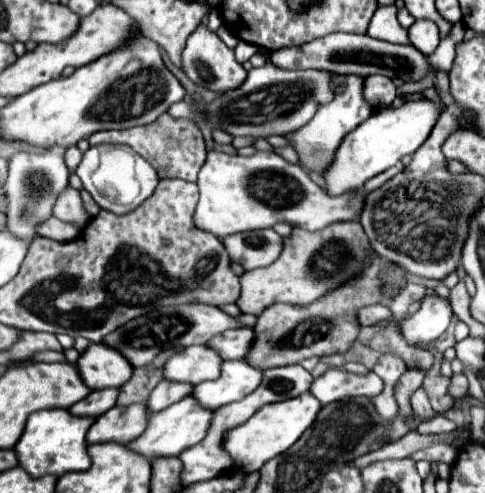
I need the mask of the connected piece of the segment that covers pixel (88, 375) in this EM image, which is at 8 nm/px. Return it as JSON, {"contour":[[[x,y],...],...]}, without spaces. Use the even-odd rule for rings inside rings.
{"contour":[[[91,343],[75,367],[91,391],[121,387],[133,373],[133,367],[127,363],[127,359],[115,349],[107,349],[103,343]]]}

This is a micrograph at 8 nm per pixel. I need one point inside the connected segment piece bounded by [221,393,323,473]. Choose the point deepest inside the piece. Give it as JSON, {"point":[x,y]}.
{"point":[273,429]}

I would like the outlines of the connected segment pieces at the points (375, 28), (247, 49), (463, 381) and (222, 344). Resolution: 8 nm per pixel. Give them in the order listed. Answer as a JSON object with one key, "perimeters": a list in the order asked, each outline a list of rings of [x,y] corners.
{"perimeters":[[[[394,4],[377,8],[369,23],[367,34],[391,43],[409,43],[407,29],[403,29],[397,21],[397,7]]],[[[239,41],[239,45],[235,47],[235,57],[237,57],[239,63],[245,63],[245,61],[249,61],[251,55],[257,53],[257,49],[259,49],[257,45],[251,45],[251,43],[245,43],[245,41]]],[[[465,373],[451,377],[451,387],[449,387],[449,391],[451,391],[453,397],[463,397],[463,395],[469,393],[469,381],[467,381]]],[[[227,329],[227,333],[219,333],[219,337],[213,337],[207,345],[211,349],[219,349],[219,355],[227,359],[243,359],[249,351],[249,345],[253,341],[251,329]]]]}

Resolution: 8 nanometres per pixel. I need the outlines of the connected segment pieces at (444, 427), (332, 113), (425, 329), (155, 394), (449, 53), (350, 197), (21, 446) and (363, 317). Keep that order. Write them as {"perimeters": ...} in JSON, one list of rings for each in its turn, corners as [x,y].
{"perimeters":[[[[435,415],[431,421],[425,421],[423,425],[419,425],[419,433],[445,433],[445,431],[453,431],[457,429],[457,425],[453,421],[449,421],[445,415]]],[[[351,75],[351,77],[343,77],[345,81],[345,91],[341,95],[337,95],[331,103],[327,103],[325,107],[321,107],[315,117],[301,129],[297,129],[295,133],[289,135],[293,147],[297,149],[299,157],[301,157],[301,165],[307,171],[315,171],[315,173],[323,173],[325,167],[329,165],[329,161],[333,159],[335,149],[339,147],[339,141],[343,141],[343,137],[353,131],[359,123],[363,123],[365,119],[371,117],[373,109],[371,105],[367,105],[363,101],[361,89],[363,89],[363,77],[359,75]]],[[[425,295],[421,299],[421,307],[415,315],[399,323],[401,333],[407,343],[429,343],[437,339],[451,323],[451,301],[439,295]]],[[[161,381],[149,395],[147,399],[147,411],[149,413],[157,413],[167,409],[169,405],[181,401],[183,397],[187,397],[191,393],[191,385],[183,385],[183,383],[171,383],[171,381]]],[[[461,21],[455,23],[455,27],[453,27],[449,37],[441,39],[441,43],[435,49],[435,53],[429,55],[429,63],[437,65],[441,71],[449,71],[451,65],[453,65],[453,59],[455,59],[455,45],[459,43],[459,39],[457,39],[459,33],[465,33],[465,25]]],[[[211,149],[207,151],[207,161],[199,171],[197,185],[199,203],[193,223],[195,227],[213,233],[217,239],[225,239],[239,231],[267,229],[279,221],[299,225],[307,231],[317,231],[337,221],[357,219],[365,201],[363,191],[329,197],[311,181],[301,165],[293,165],[273,151],[257,151],[251,157],[241,157]]],[[[43,409],[31,413],[25,431],[15,445],[19,467],[23,467],[31,477],[61,477],[69,471],[85,471],[91,465],[85,435],[93,421],[93,417],[75,417],[67,409]]],[[[369,305],[369,307],[361,307],[357,311],[359,325],[373,325],[373,323],[385,321],[389,317],[391,317],[391,311],[389,311],[389,307],[383,307],[383,305]]]]}

